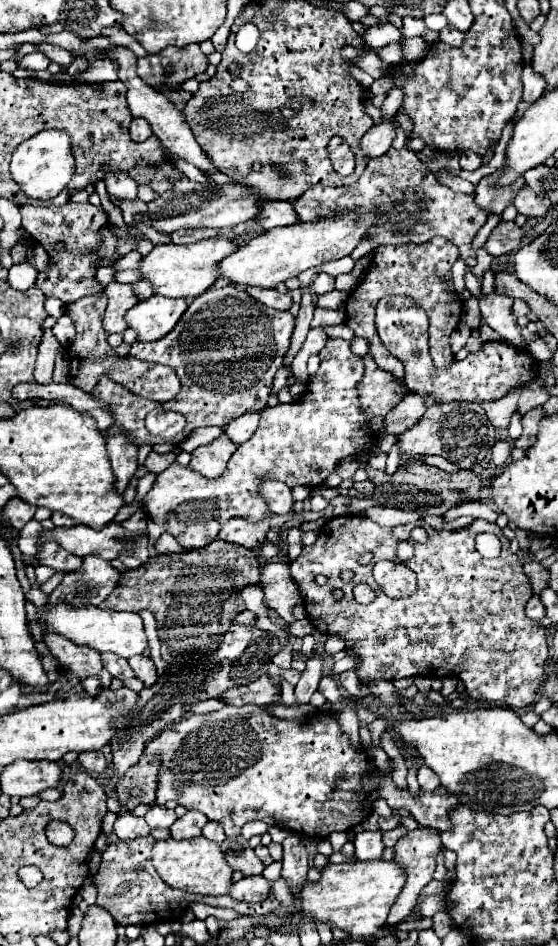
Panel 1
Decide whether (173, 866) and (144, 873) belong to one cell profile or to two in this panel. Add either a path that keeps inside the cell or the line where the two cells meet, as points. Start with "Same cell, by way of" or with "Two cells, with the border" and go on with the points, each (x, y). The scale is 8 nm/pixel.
Two cells, with the border (156, 841), (152, 849), (152, 863), (157, 874), (163, 879), (163, 882), (166, 882), (173, 888), (200, 895), (200, 897), (229, 895)

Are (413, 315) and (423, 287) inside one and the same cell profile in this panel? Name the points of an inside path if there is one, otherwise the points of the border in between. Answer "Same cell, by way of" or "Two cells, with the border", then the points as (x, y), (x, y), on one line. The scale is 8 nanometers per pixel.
Two cells, with the border (377, 331), (375, 324), (377, 304), (388, 295), (410, 296), (425, 310), (428, 319), (430, 319), (431, 351)

